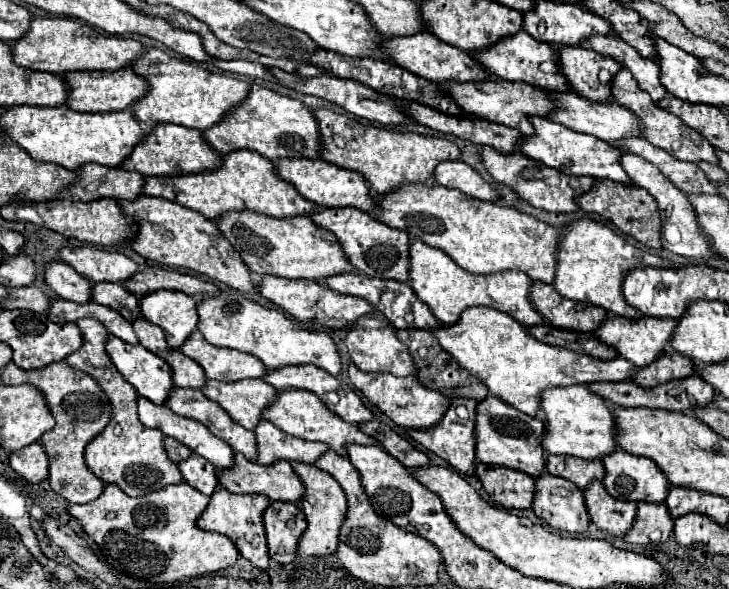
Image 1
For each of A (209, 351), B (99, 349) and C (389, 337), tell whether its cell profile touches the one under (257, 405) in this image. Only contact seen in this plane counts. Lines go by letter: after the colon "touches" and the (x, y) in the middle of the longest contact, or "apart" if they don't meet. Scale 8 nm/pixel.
A: touches (235, 380)
B: apart
C: apart

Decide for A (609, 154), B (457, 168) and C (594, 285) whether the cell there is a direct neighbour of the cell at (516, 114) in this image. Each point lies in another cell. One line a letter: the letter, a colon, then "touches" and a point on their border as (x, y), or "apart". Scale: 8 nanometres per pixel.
A: touches (531, 124)
B: apart
C: apart

